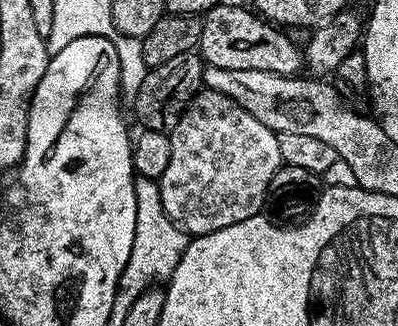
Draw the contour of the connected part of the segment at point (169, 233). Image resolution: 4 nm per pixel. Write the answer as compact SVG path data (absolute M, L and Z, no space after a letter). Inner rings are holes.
M138 176L135 181L135 195L137 196L135 243L131 247L131 259L127 259L127 267L117 285L117 305L122 310L129 309L141 292L150 288L151 283L168 282L191 240L190 235L164 213L163 203L160 201L160 187L154 178Z

